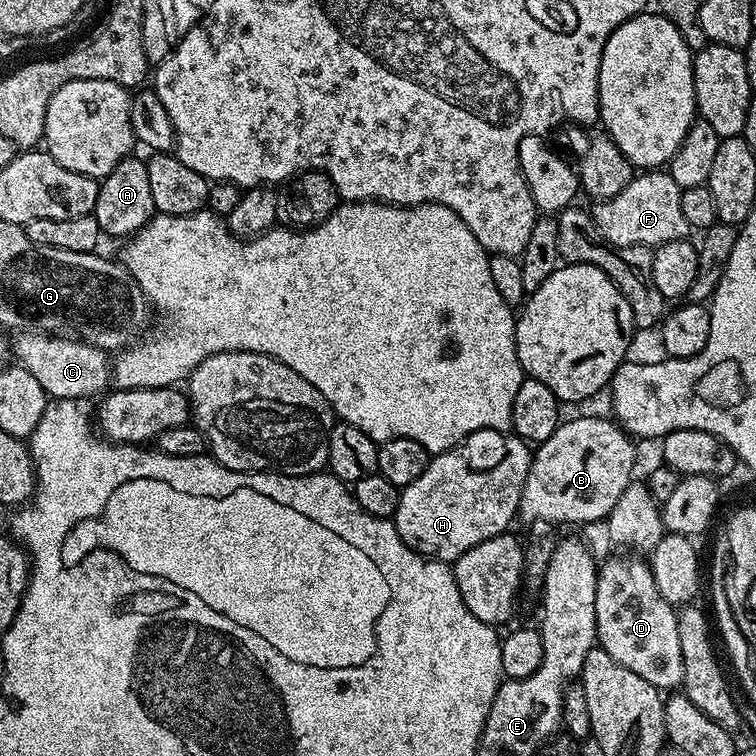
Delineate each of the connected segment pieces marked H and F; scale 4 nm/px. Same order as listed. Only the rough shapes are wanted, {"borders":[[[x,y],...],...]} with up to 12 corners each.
{"borders":[[[483,428],[400,489],[394,527],[455,562],[519,515],[531,447]],[[644,170],[591,209],[614,246],[655,250],[690,229],[667,170]]]}

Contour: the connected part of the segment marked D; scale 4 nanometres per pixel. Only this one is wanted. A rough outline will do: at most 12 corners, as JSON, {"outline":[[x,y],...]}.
{"outline":[[636,554],[599,565],[596,642],[655,688],[684,683],[678,612]]}

